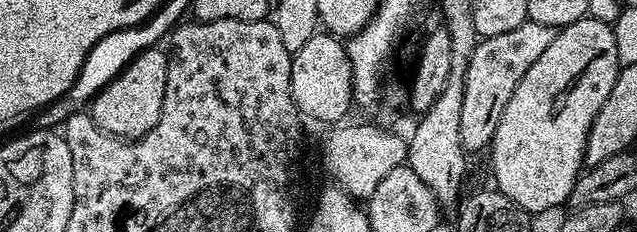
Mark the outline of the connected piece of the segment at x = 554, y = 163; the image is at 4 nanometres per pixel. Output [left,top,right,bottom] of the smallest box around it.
[487,16,621,216]

